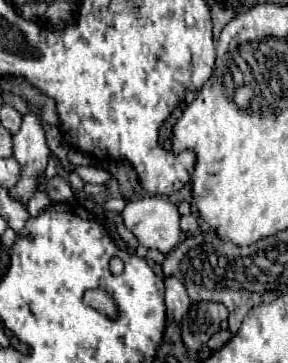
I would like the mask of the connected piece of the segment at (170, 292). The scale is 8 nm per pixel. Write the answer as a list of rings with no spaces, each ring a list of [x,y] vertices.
[[[175,277],[165,281],[165,305],[167,305],[167,317],[175,323],[181,323],[181,319],[189,311],[191,299],[189,299],[183,283],[177,281]]]

